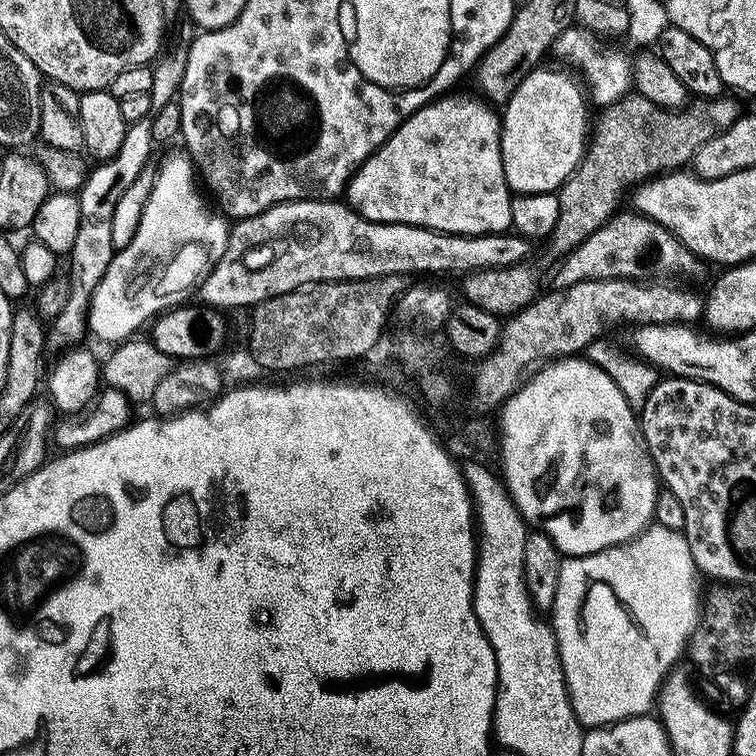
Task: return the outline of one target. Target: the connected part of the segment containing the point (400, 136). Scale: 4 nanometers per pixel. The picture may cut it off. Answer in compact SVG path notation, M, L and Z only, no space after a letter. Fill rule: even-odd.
M448 94L443 98L433 99L431 101L433 104L428 104L425 108L417 107L412 115L407 117L396 129L395 134L362 167L356 169L352 181L348 183L346 200L360 215L366 217L370 222L379 224L405 224L410 227L428 228L430 231L458 236L494 236L507 233L513 227L512 201L514 196L506 182L504 159L500 149L501 113L487 99L475 100L472 96L456 95Z

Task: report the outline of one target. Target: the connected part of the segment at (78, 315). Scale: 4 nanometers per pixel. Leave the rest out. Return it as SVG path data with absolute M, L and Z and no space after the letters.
M151 119L143 120L131 125L125 134L125 141L118 154L110 161L101 163L93 167L88 173L88 180L84 187L80 189L78 197L81 204L81 222L78 227L78 238L74 241L74 246L70 253L70 269L72 272L72 289L70 290L70 302L56 320L51 321L50 331L47 333L46 340L59 350L68 350L73 346L83 345L84 339L89 339L88 331L88 306L92 303L92 296L98 290L100 283L106 278L106 270L112 265L112 260L116 257L118 249L114 246L114 214L118 210L118 202L122 202L122 194L138 182L142 173L149 171L152 160L152 150L154 150L154 133L151 129Z

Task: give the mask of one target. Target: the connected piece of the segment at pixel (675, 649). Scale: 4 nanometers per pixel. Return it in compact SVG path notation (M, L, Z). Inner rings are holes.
M659 526L646 529L637 540L631 540L629 544L619 544L616 548L607 548L604 552L593 556L574 556L565 559L562 566L562 578L558 578L558 598L550 613L550 623L556 632L558 650L562 658L562 670L566 674L568 693L572 699L574 714L585 729L606 728L613 724L622 724L624 721L634 720L638 716L647 716L657 707L660 690L663 688L665 680L679 665L676 663L683 656L685 659L692 636L702 623L702 592L700 596L699 582L701 583L698 579L692 551L688 545L688 537L683 532L671 532L669 529Z

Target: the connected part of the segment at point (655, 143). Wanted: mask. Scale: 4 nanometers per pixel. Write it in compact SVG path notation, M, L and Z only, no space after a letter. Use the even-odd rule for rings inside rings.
M629 94L614 106L603 109L597 120L595 117L584 161L558 193L561 216L558 218L555 232L550 237L550 245L556 252L565 252L568 256L621 211L620 203L624 200L624 192L631 193L637 186L647 184L658 176L687 169L695 161L698 149L706 146L706 142L710 142L720 133L730 130L730 126L734 126L740 120L742 109L739 102L728 99L700 100L696 105L693 103L681 111L668 111L639 94Z

